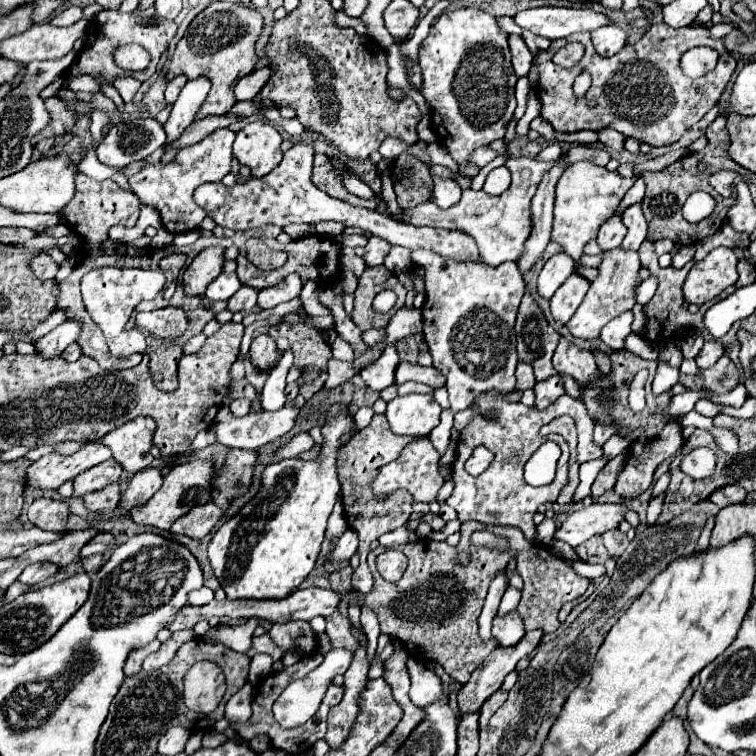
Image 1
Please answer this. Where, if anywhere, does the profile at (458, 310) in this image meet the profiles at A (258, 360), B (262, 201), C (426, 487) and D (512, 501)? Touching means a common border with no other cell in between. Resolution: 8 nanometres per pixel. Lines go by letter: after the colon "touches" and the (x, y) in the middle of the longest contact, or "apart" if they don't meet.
A: apart
B: touches (443, 256)
C: touches (433, 446)
D: touches (485, 392)

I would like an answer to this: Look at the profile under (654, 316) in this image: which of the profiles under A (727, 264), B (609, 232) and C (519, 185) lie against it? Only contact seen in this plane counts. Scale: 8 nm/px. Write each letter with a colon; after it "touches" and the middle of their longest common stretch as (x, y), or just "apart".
A: touches (684, 281)
B: apart
C: apart

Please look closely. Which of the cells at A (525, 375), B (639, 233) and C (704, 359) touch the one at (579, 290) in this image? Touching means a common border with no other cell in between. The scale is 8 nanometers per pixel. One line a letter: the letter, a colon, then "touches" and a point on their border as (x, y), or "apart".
A: apart
B: apart
C: apart

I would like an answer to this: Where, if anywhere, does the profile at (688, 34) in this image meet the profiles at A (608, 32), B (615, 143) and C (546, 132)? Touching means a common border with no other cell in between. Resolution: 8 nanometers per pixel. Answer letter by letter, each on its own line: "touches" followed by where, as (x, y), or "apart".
A: touches (597, 50)
B: touches (614, 129)
C: touches (549, 123)

